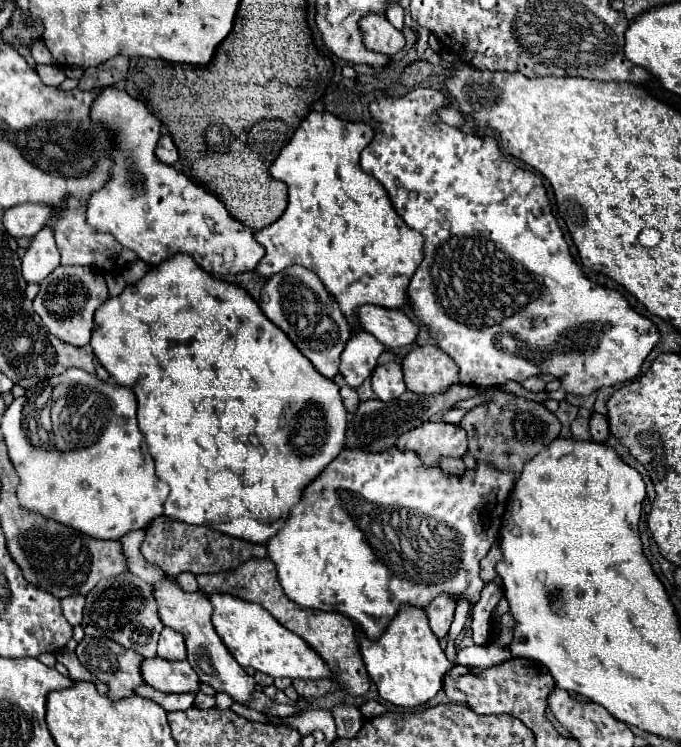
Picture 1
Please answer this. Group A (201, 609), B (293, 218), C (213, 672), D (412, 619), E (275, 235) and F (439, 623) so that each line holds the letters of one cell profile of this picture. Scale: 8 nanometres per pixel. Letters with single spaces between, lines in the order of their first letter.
A C
B E
D
F

